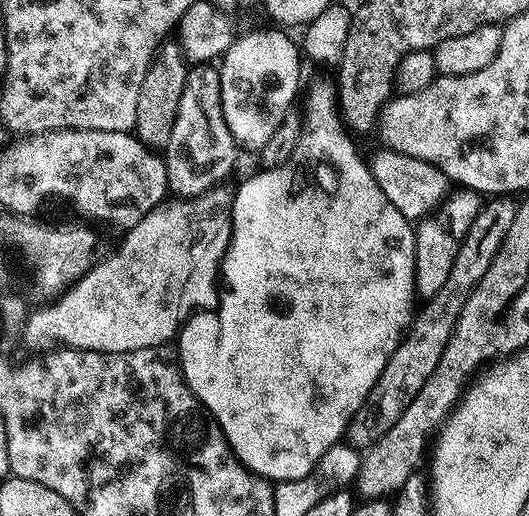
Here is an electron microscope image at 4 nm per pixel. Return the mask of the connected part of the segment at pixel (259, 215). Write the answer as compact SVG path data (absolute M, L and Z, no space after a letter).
M326 103L309 109L309 116L314 117L315 125L307 124L303 128L296 143L296 151L292 151L292 159L288 159L288 163L284 163L284 167L279 169L258 171L255 177L248 178L233 194L230 243L220 262L220 281L222 285L226 284L226 290L225 287L221 290L216 315L210 317L210 329L202 329L201 319L194 315L182 325L176 337L176 353L190 390L198 396L203 410L218 422L239 462L267 479L273 478L273 473L290 475L295 472L292 457L288 453L297 451L297 441L310 441L314 449L335 448L334 433L345 434L355 410L364 403L365 397L377 383L388 359L396 351L398 342L402 340L411 324L412 314L415 312L415 226L396 207L392 207L388 195L380 191L376 179L370 173L369 164L364 157L362 161L361 155L354 150L347 126L340 120L339 114L330 113L330 109L331 106Z

